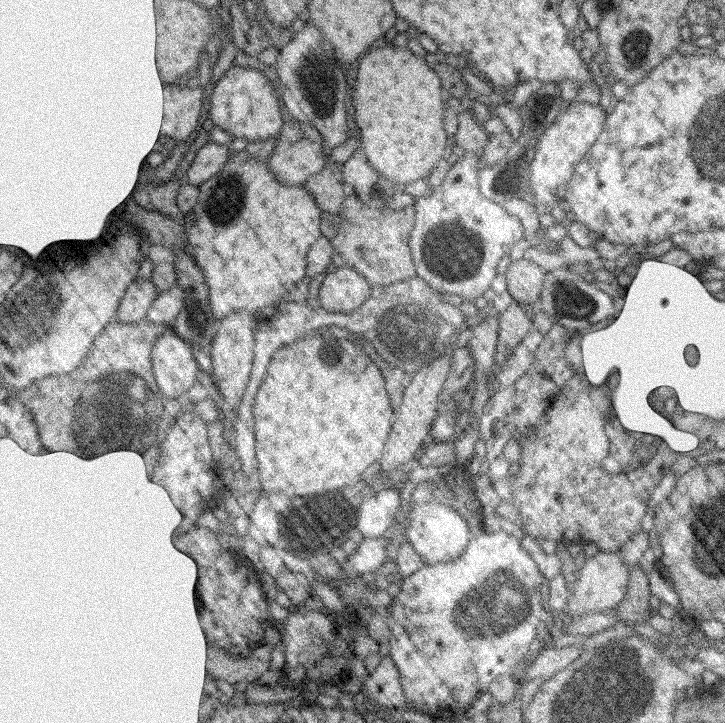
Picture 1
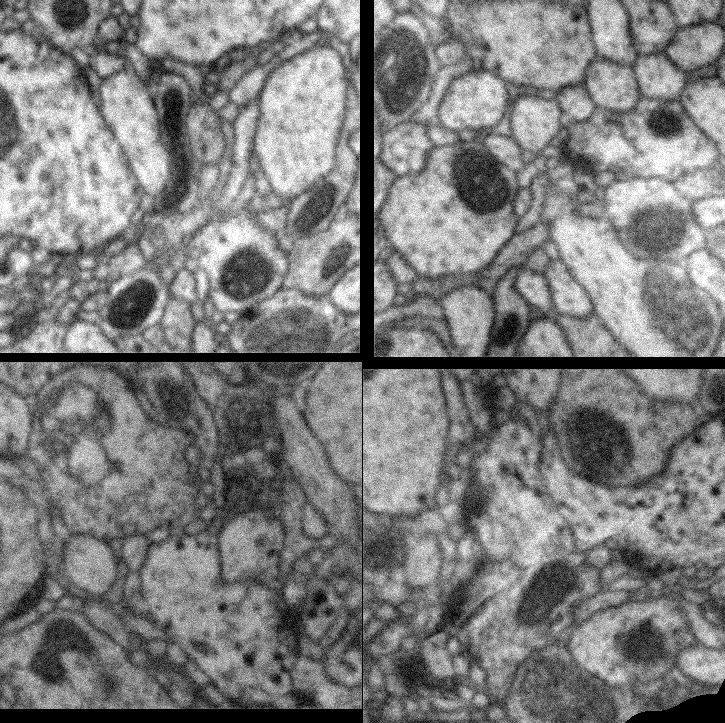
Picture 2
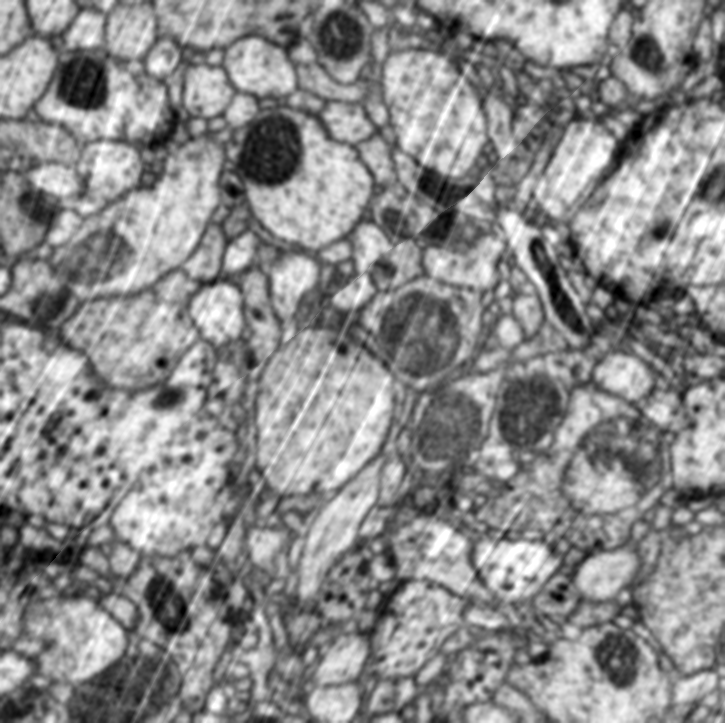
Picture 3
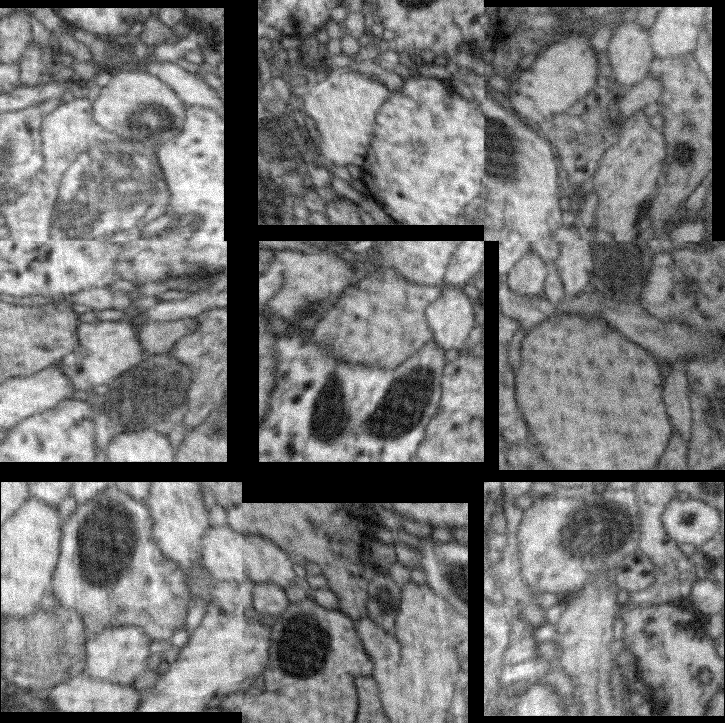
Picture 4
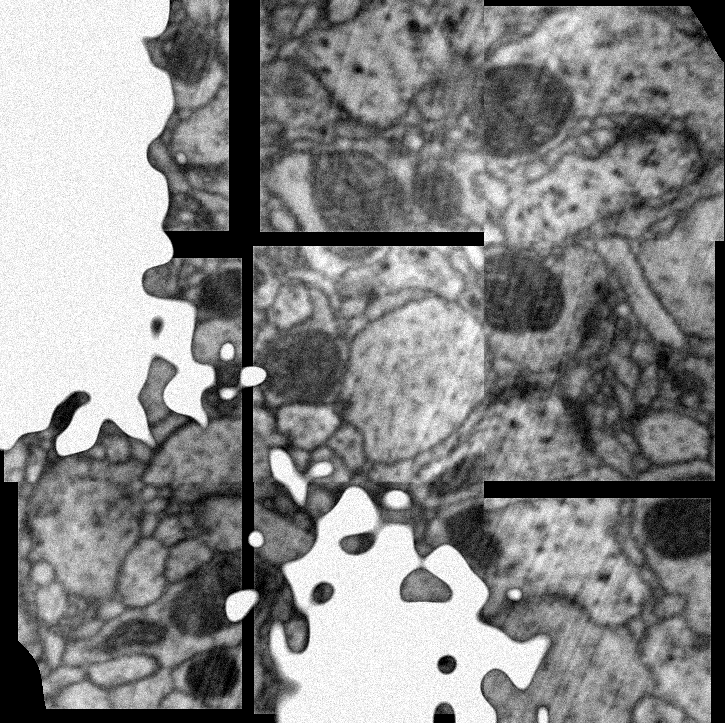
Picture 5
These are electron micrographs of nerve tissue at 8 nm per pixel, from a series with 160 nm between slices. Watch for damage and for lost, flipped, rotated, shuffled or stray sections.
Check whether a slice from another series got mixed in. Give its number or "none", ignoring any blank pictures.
none

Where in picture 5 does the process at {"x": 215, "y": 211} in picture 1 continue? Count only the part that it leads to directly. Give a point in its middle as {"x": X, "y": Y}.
{"x": 215, "y": 472}

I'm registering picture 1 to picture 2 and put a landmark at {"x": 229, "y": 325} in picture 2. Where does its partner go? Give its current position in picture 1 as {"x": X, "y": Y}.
{"x": 475, "y": 306}

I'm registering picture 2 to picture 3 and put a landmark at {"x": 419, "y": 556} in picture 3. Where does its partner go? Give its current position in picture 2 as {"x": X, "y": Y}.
{"x": 248, "y": 567}

